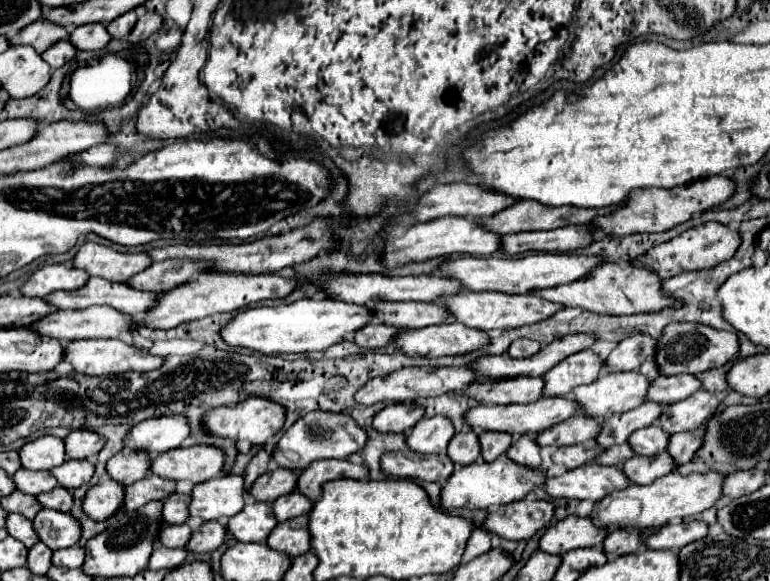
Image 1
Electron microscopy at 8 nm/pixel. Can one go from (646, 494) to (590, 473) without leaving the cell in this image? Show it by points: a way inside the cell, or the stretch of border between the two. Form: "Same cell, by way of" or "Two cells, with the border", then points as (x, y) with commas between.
Two cells, with the border (596, 502), (606, 497), (606, 495), (611, 495), (614, 491), (624, 490), (626, 487), (628, 487), (629, 482)

